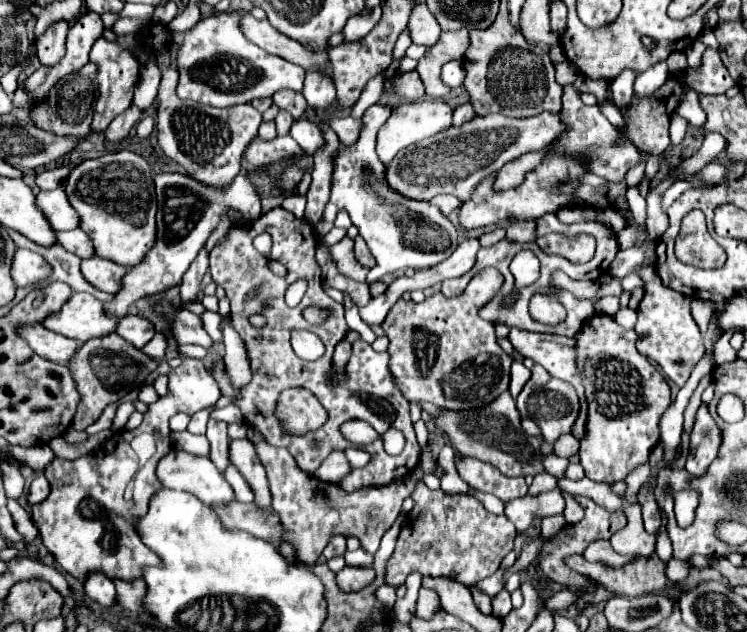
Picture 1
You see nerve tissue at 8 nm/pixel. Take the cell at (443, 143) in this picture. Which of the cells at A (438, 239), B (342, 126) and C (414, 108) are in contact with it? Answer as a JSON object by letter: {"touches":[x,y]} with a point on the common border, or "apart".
{"A":{"touches":[396,192]},"B":"apart","C":{"touches":[417,142]}}

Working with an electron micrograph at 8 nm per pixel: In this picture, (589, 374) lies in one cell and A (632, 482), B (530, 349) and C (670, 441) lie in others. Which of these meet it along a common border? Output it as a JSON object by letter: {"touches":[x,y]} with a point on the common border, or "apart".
{"A":{"touches":[634,468]},"B":{"touches":[576,364]},"C":{"touches":[659,419]}}

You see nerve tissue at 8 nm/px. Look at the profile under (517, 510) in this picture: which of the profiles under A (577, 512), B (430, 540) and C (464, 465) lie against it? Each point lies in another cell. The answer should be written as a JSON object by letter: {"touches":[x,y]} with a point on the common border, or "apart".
{"A":{"touches":[565,502]},"B":{"touches":[511,522]},"C":{"touches":[516,498]}}

